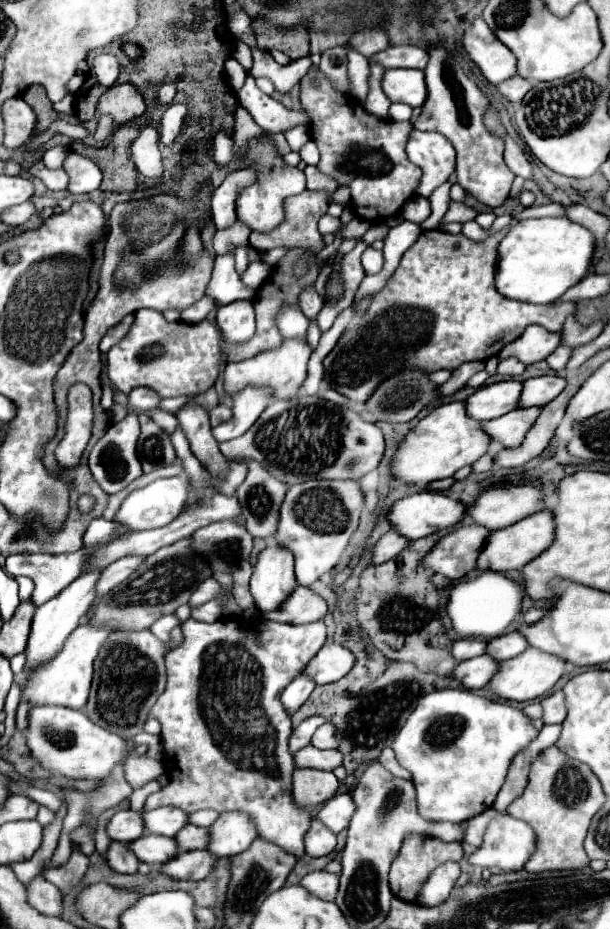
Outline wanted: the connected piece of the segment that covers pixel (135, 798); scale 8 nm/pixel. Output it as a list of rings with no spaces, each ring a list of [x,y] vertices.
[[[142,786],[142,788],[136,788],[132,792],[132,798],[130,798],[130,810],[142,810],[142,806],[144,806],[144,800],[150,796],[150,794],[154,794],[154,792],[158,792],[162,786]]]

